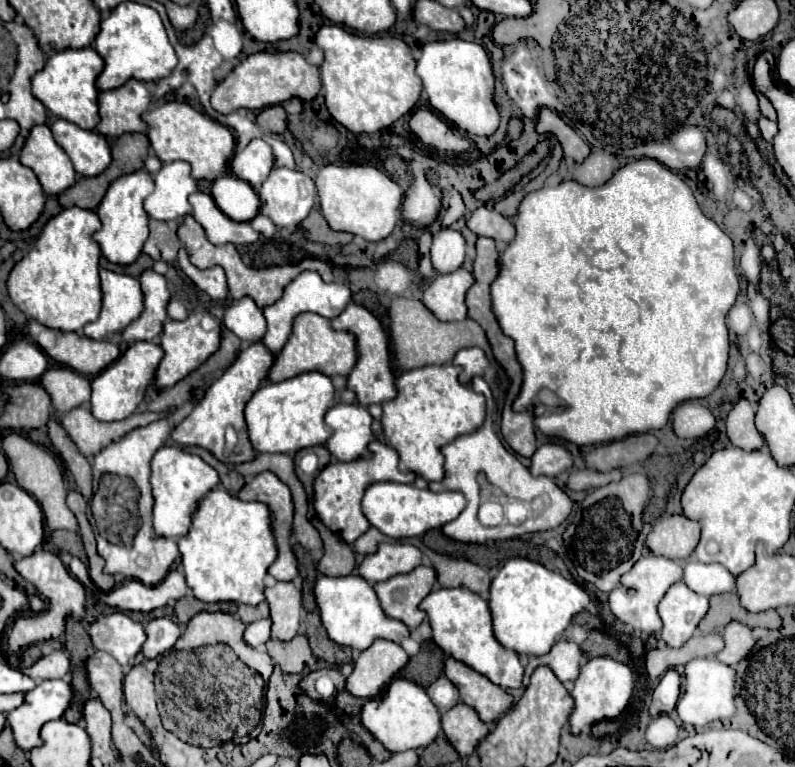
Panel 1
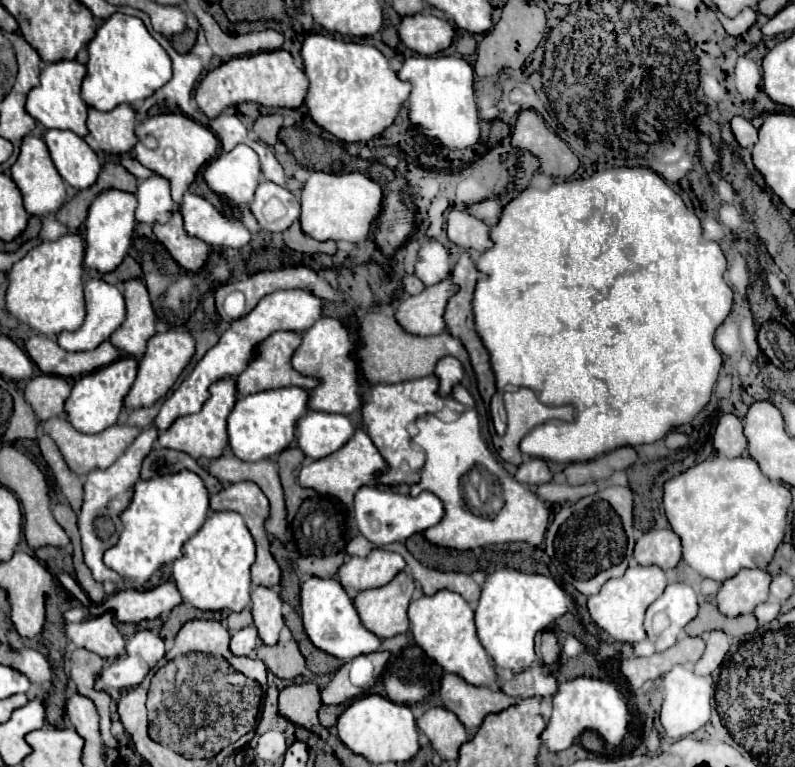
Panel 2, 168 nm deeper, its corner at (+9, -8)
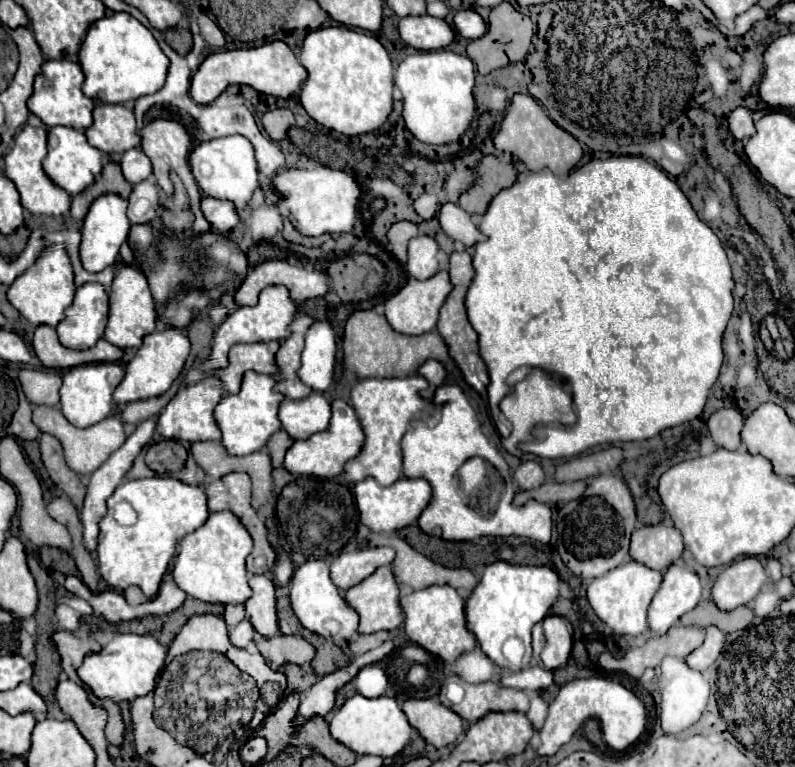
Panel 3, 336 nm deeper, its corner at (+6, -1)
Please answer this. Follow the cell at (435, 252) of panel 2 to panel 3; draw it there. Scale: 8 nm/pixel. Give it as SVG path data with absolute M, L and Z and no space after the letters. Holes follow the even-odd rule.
M417 236L409 242L409 260L407 260L407 272L409 276L417 280L427 280L429 276L435 276L439 272L437 262L439 244L431 236Z

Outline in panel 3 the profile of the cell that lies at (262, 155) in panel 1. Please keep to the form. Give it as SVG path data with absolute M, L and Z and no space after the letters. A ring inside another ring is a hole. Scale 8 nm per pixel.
M227 136L201 142L189 154L191 172L203 190L203 194L213 198L231 200L237 210L243 210L251 200L251 194L257 190L257 160L253 144L245 136Z

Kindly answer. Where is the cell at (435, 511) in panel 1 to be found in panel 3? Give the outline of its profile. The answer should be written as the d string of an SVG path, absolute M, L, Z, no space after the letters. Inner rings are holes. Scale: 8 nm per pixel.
M367 478L367 480L361 480L355 484L355 500L357 500L361 524L371 528L373 532L397 532L397 530L417 522L417 516L421 516L421 512L429 506L431 494L433 494L431 484L421 478L417 478L417 480L399 478L395 484L391 484L387 488L379 486L373 478Z

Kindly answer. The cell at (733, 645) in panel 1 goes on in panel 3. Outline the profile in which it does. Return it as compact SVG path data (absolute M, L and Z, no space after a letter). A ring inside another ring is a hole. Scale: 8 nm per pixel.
M709 626L705 642L687 656L689 668L707 670L719 658L721 650L723 650L723 642L725 642L725 634L717 626Z

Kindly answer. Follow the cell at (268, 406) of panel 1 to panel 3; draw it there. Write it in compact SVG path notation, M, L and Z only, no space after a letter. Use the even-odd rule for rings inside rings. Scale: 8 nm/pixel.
M247 372L243 378L241 392L229 394L219 402L219 406L215 408L215 420L223 432L221 444L227 448L229 454L245 456L251 452L259 452L267 446L269 438L281 430L281 420L279 420L277 412L279 412L281 400L285 400L285 396L281 396L281 392L277 392L275 386L277 386L275 376Z

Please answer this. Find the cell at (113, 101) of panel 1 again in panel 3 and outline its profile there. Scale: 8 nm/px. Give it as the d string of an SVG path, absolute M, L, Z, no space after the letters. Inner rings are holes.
M97 104L93 110L93 124L85 130L85 134L91 146L107 154L123 154L141 144L141 136L137 134L137 128L135 128L133 110L129 110L123 104Z

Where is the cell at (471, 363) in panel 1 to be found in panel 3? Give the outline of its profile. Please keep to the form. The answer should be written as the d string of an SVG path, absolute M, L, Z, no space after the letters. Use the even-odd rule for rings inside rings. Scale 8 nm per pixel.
M427 360L427 362L419 368L419 374L425 376L427 382L429 382L429 388L423 392L423 398L425 398L425 400L431 400L433 394L435 394L435 390L443 384L443 380L445 380L445 376L447 376L447 370L445 370L445 366L443 366L439 360Z

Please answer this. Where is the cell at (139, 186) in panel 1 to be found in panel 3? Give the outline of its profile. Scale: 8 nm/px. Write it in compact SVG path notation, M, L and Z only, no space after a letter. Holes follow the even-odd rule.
M113 194L99 196L91 204L91 208L85 216L85 222L83 222L83 230L81 230L81 234L83 234L81 262L83 262L85 270L101 272L103 268L111 266L117 260L119 248L127 240L127 234L129 234L129 218L127 218L125 210L127 210L127 200L121 196L113 196Z

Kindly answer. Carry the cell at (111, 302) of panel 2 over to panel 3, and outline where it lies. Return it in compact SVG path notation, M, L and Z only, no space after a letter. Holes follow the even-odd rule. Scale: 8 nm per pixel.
M89 282L77 288L73 308L55 328L61 344L73 350L85 350L103 338L109 320L109 290L103 284Z

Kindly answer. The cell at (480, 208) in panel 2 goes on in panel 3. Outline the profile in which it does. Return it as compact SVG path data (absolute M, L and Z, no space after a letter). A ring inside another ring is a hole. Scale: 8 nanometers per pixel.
M485 156L477 170L483 174L479 182L475 182L459 200L469 214L485 214L491 200L503 190L515 184L517 180L517 160L501 162L495 156Z

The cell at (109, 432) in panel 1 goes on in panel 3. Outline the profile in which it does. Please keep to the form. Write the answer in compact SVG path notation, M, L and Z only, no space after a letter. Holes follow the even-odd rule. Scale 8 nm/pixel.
M33 406L33 422L37 424L37 428L41 432L53 434L65 450L65 460L67 466L77 472L77 474L91 474L95 472L117 448L121 448L121 444L125 442L125 426L117 416L109 416L103 422L89 426L89 428L77 428L73 426L59 408L49 408L49 406Z

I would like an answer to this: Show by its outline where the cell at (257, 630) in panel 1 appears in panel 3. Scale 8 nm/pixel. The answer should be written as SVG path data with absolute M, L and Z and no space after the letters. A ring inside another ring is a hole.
M247 618L241 620L229 634L231 644L237 648L247 648L253 642L253 636L255 636L255 628L253 628L253 624L249 624Z

